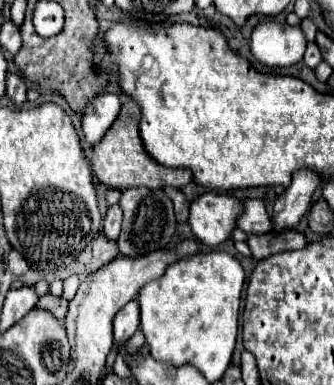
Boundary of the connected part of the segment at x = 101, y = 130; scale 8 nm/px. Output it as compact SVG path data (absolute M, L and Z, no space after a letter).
M112 93L96 95L86 105L82 115L82 131L84 131L84 139L90 145L96 145L96 141L104 137L104 133L108 131L108 125L112 125L112 121L118 117L120 105L122 103L118 95L112 95Z

